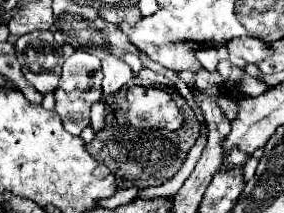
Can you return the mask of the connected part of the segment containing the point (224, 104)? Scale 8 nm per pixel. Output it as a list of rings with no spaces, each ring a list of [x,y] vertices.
[[[223,95],[223,99],[219,99],[219,107],[221,107],[221,111],[223,111],[223,113],[227,113],[229,121],[231,121],[231,119],[235,119],[235,115],[237,115],[237,101],[235,101],[235,99],[231,99],[231,97]]]

